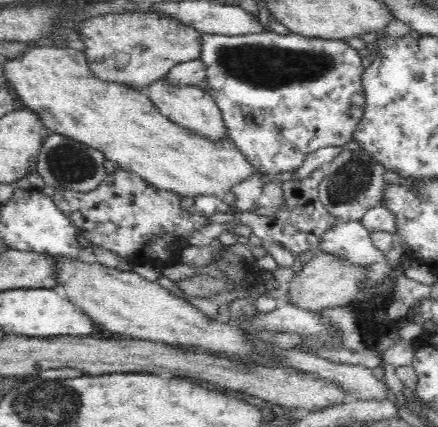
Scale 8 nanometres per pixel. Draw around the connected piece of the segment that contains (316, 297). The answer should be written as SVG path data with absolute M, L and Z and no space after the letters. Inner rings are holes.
M320 252L310 262L304 264L302 270L290 280L286 287L288 302L284 304L318 313L324 308L332 308L351 299L355 294L355 284L362 278L363 274L359 273L359 270L348 269L347 266L340 265L336 258Z

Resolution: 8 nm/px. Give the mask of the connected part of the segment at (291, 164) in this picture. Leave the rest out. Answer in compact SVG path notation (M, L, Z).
M263 30L262 32L250 32L248 34L228 35L200 33L199 38L199 61L206 67L206 92L217 102L223 112L226 124L229 126L229 136L240 152L250 163L250 168L264 174L282 174L282 172L297 171L308 154L326 148L327 146L342 147L352 140L355 123L362 116L363 92L361 76L365 67L362 65L357 50L350 47L343 39L308 38L299 34L278 34L274 31Z

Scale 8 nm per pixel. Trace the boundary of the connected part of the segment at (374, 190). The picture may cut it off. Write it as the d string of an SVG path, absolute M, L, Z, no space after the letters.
M341 149L332 162L323 164L322 180L318 182L319 200L336 222L360 221L370 208L380 205L379 195L386 186L384 167L362 149Z

